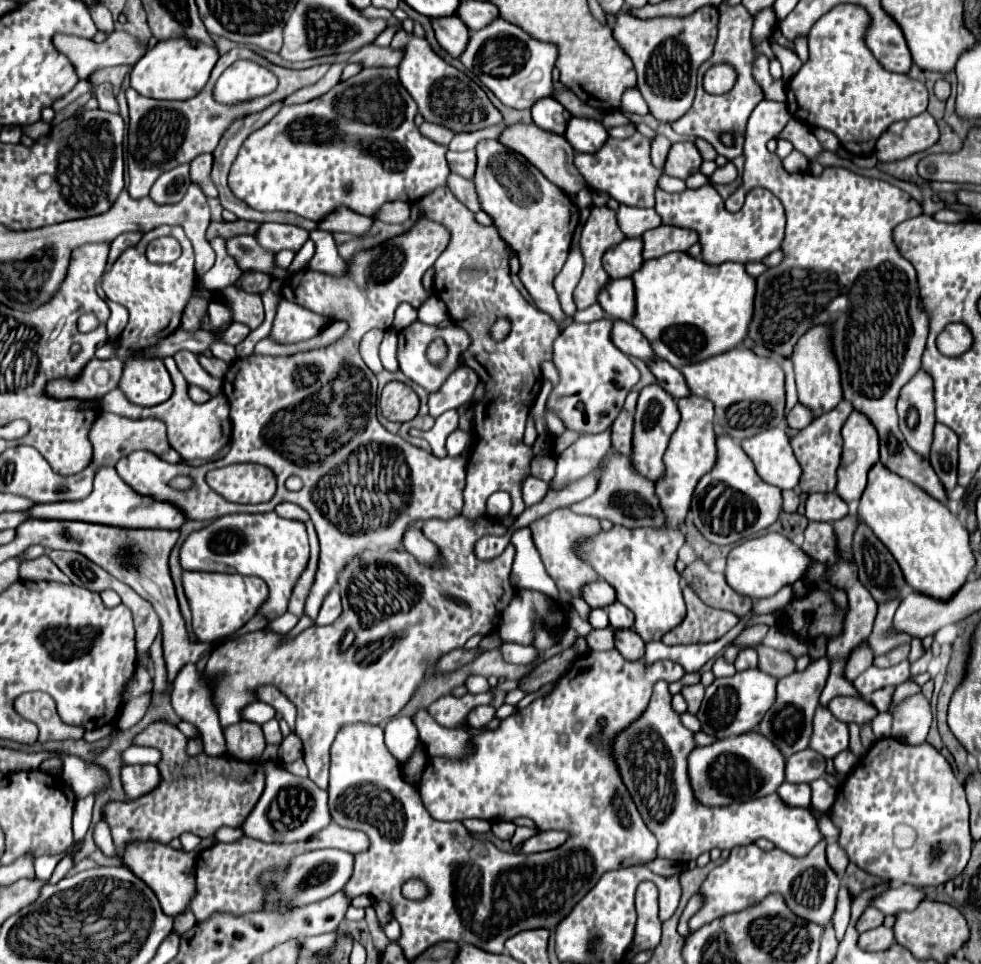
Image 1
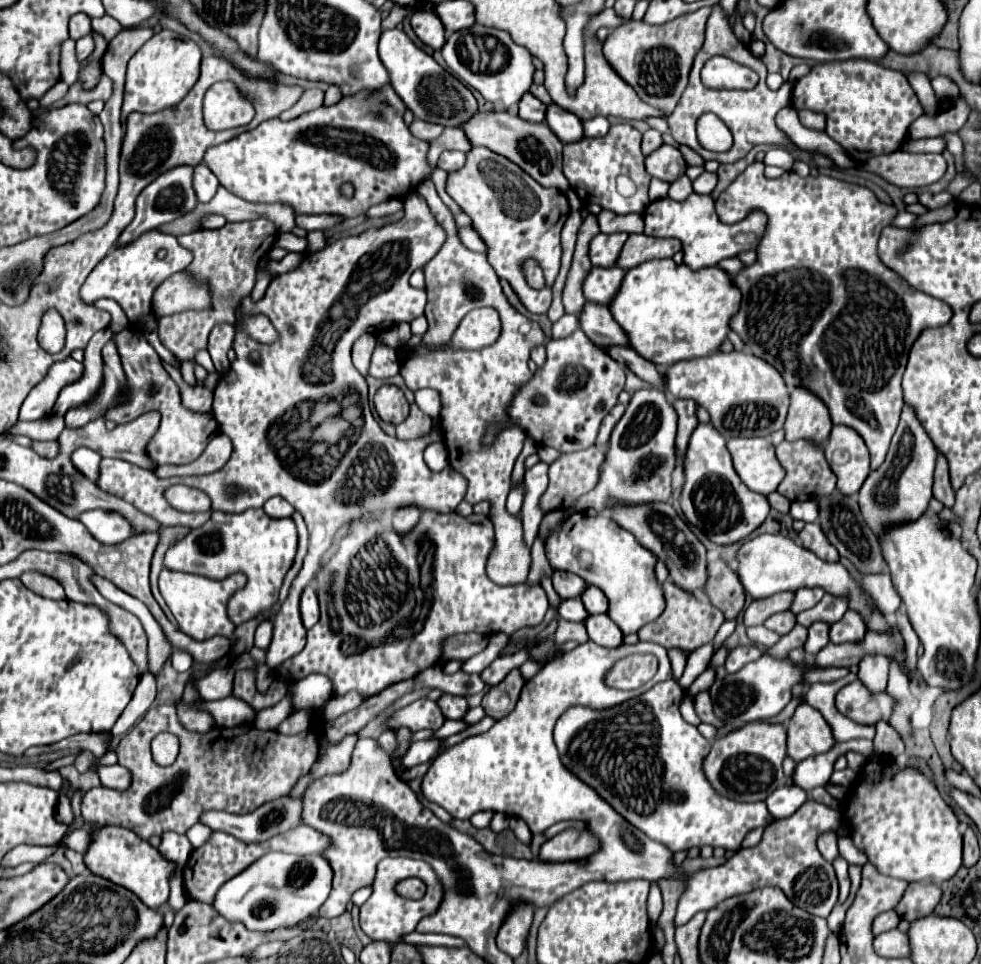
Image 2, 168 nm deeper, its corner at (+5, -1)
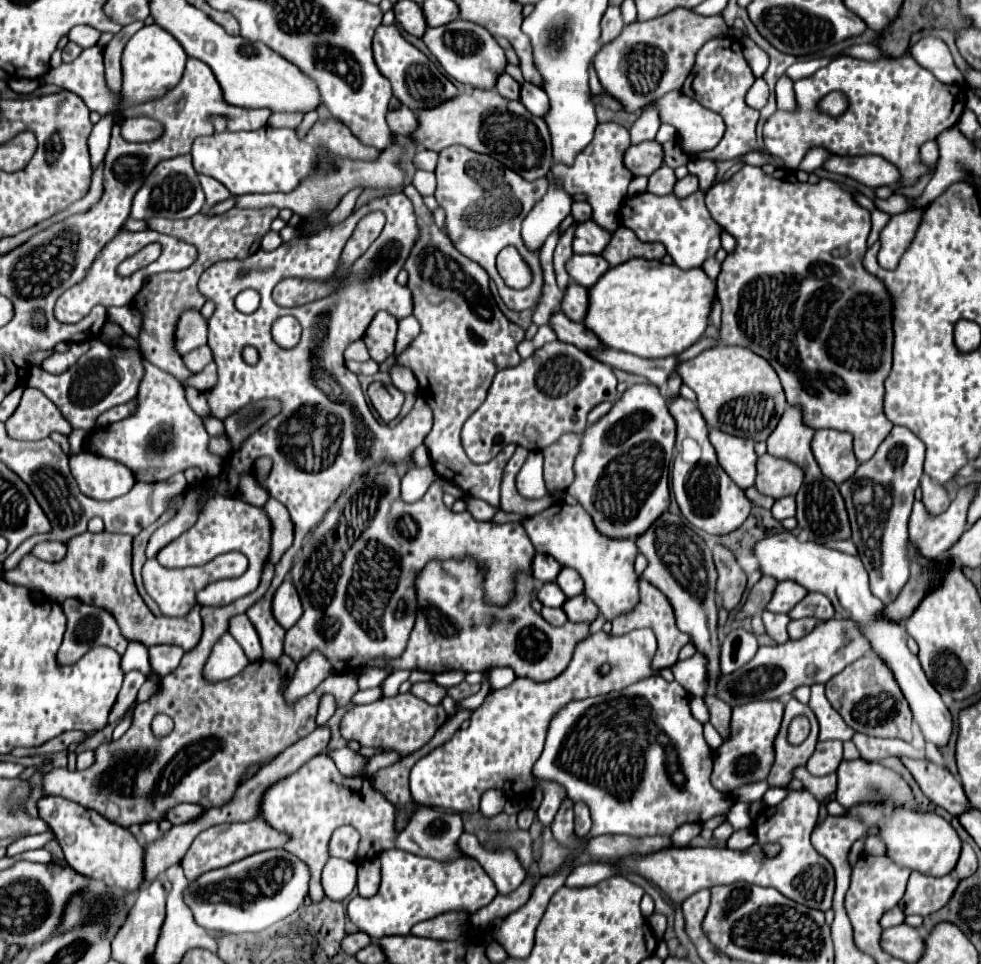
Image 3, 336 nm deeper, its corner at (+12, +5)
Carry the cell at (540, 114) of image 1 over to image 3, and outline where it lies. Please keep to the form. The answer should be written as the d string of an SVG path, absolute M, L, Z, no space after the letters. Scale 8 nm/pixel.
M500 73L496 79L496 89L502 97L506 99L518 99L520 95L520 85L508 75L508 73Z

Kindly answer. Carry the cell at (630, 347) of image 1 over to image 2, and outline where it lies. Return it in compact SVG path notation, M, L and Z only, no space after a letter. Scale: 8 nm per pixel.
M585 303L579 321L581 321L581 329L595 345L605 347L605 349L613 345L629 347L627 335L623 335L623 327L613 319L609 307Z

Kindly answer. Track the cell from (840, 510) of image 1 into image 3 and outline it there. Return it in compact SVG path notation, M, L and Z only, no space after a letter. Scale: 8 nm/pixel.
M782 497L774 503L772 507L772 517L782 521L786 517L794 517L796 515L796 503L794 503L794 497Z

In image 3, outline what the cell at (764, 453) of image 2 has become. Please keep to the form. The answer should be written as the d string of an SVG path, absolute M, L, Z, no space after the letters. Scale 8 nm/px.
M710 429L708 435L712 447L716 449L720 467L728 473L728 477L740 487L748 489L756 479L756 453L754 441L732 437L720 429Z

